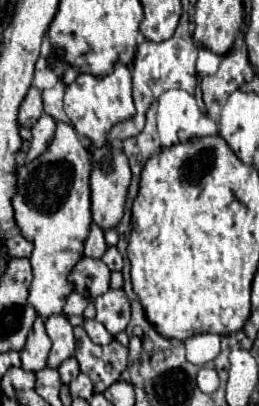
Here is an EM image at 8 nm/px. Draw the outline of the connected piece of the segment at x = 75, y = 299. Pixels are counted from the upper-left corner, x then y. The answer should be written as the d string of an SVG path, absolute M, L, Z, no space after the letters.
M72 292L72 294L66 298L64 314L76 314L76 316L82 316L82 312L84 312L86 306L88 306L88 298L80 296L78 292Z

